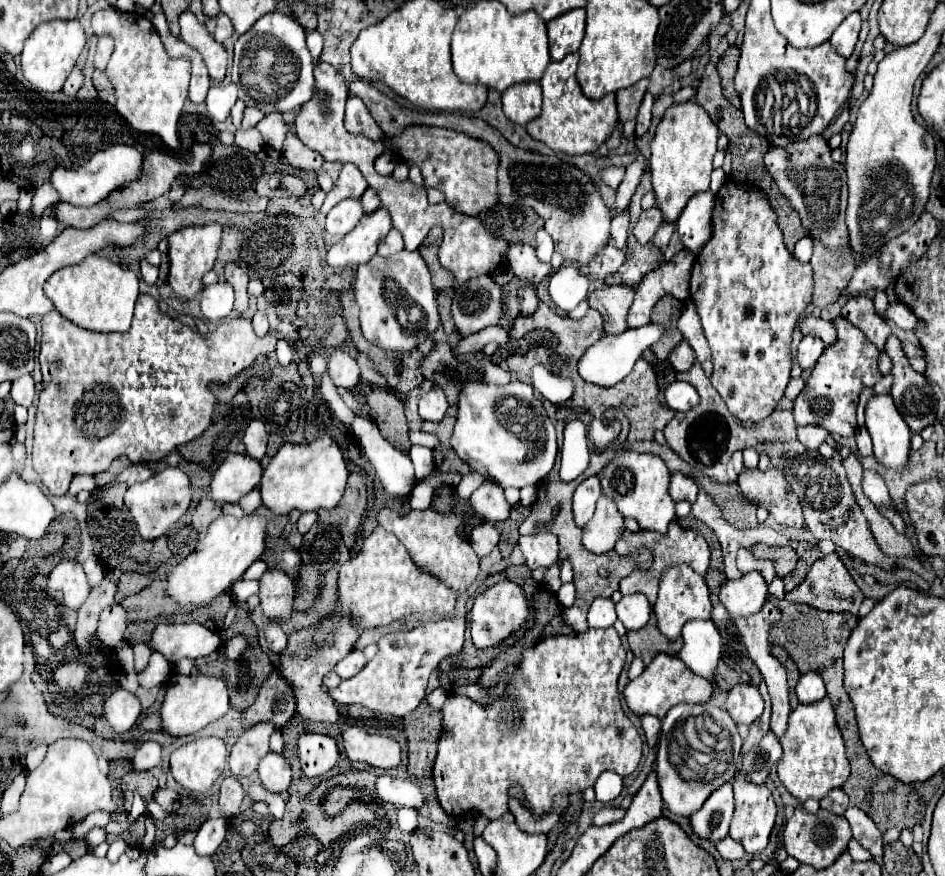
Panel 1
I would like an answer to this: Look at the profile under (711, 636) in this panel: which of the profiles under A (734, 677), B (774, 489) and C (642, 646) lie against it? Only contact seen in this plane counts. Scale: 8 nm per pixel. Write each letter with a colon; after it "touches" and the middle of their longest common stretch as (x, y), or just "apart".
A: touches (714, 673)
B: apart
C: touches (680, 646)

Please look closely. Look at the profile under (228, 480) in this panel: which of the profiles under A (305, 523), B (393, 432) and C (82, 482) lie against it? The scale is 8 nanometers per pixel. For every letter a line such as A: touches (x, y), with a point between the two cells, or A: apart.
A: apart
B: apart
C: apart

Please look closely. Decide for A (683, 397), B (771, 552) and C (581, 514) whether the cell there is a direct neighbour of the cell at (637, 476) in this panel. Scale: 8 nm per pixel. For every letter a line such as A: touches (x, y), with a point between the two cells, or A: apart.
A: apart
B: apart
C: touches (599, 484)

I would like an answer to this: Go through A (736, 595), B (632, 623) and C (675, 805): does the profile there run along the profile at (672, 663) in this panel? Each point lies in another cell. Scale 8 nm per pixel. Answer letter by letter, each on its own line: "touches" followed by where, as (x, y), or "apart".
A: apart
B: apart
C: touches (684, 702)

